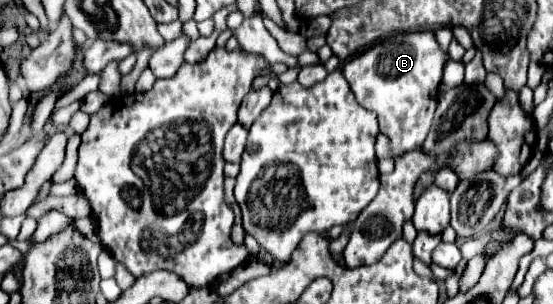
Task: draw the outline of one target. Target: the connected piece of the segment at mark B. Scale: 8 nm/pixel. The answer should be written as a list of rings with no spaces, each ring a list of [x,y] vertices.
[[[418,31],[390,35],[344,63],[342,75],[356,101],[378,115],[380,133],[390,141],[390,159],[396,161],[402,153],[422,147],[436,111],[436,89],[448,59],[448,53],[440,49],[432,31]]]

